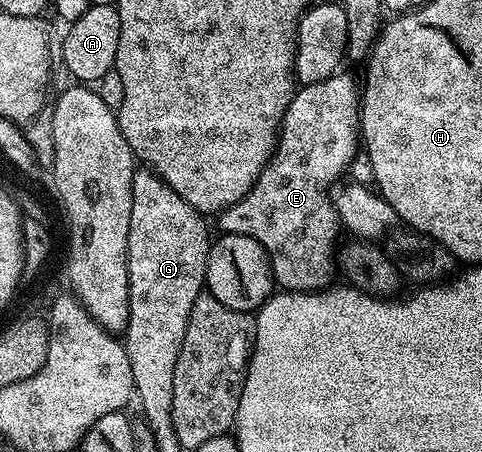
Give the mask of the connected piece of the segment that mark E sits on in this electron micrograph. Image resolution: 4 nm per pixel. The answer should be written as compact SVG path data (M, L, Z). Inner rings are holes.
M338 71L319 83L301 85L296 90L281 120L281 131L273 159L265 164L259 179L229 209L216 218L221 233L242 233L255 239L269 256L273 268L273 280L282 290L290 293L316 293L327 290L334 284L333 272L339 269L339 242L337 236L343 233L334 198L328 189L347 170L359 152L359 130L361 127L361 89L359 81L346 71Z

